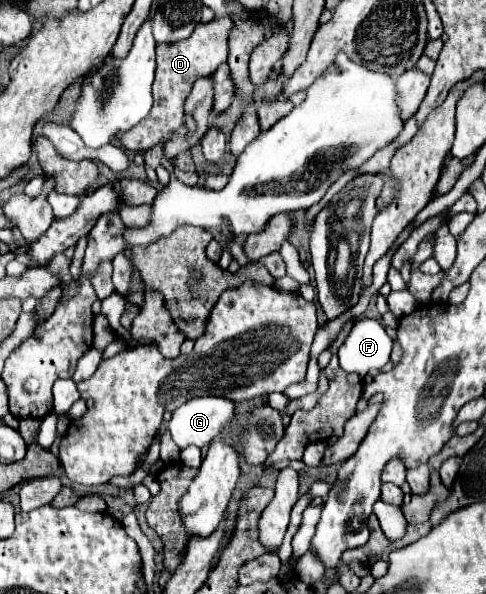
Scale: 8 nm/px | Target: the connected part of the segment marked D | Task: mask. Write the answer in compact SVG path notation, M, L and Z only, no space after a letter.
M220 18L212 20L208 24L198 24L192 32L190 38L174 44L162 44L156 46L156 80L152 86L154 92L154 108L150 112L150 118L142 120L130 134L122 134L122 146L126 150L142 152L150 150L158 144L164 144L166 140L172 138L172 134L184 124L184 112L182 112L182 102L186 94L190 92L192 84L198 78L210 76L218 66L226 64L228 58L228 38L232 34L234 22L230 18Z

